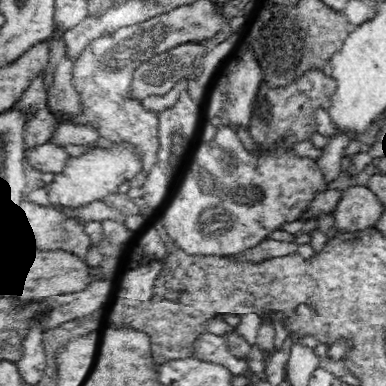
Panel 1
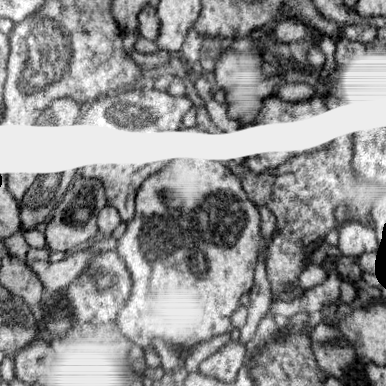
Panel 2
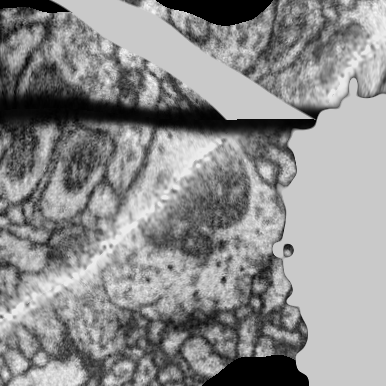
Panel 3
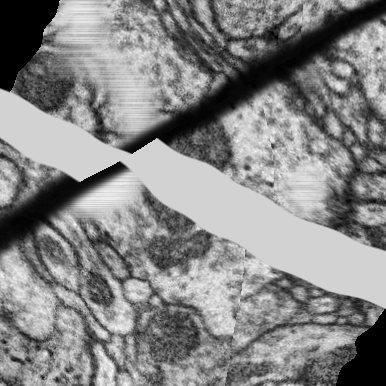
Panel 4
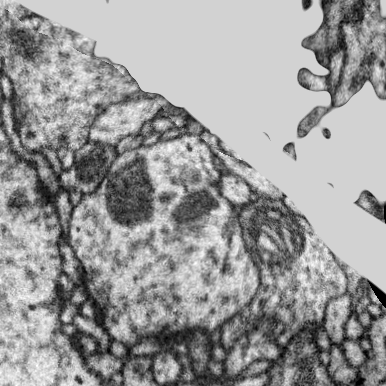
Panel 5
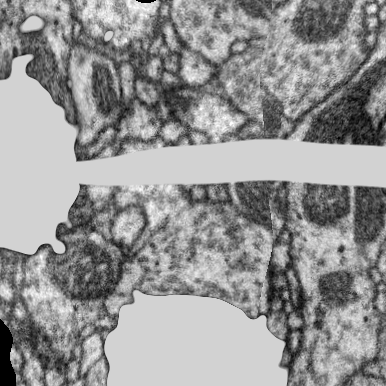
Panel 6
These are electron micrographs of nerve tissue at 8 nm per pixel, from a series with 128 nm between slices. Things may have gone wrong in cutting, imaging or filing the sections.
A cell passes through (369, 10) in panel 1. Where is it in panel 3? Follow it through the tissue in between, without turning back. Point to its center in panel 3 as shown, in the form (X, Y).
(18, 363)

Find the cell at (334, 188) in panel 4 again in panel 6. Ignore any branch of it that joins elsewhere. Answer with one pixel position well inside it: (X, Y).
(201, 273)

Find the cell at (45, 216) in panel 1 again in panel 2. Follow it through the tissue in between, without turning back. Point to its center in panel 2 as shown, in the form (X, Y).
(225, 15)

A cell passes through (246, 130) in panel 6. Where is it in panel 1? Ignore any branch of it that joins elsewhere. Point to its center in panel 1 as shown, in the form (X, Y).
(268, 249)

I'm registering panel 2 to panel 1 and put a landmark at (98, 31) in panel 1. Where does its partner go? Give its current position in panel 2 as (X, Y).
(12, 51)

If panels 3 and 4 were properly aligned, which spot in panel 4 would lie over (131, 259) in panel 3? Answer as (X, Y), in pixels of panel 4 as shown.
(205, 300)

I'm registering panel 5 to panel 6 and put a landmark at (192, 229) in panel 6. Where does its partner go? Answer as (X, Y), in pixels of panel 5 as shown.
(160, 187)

